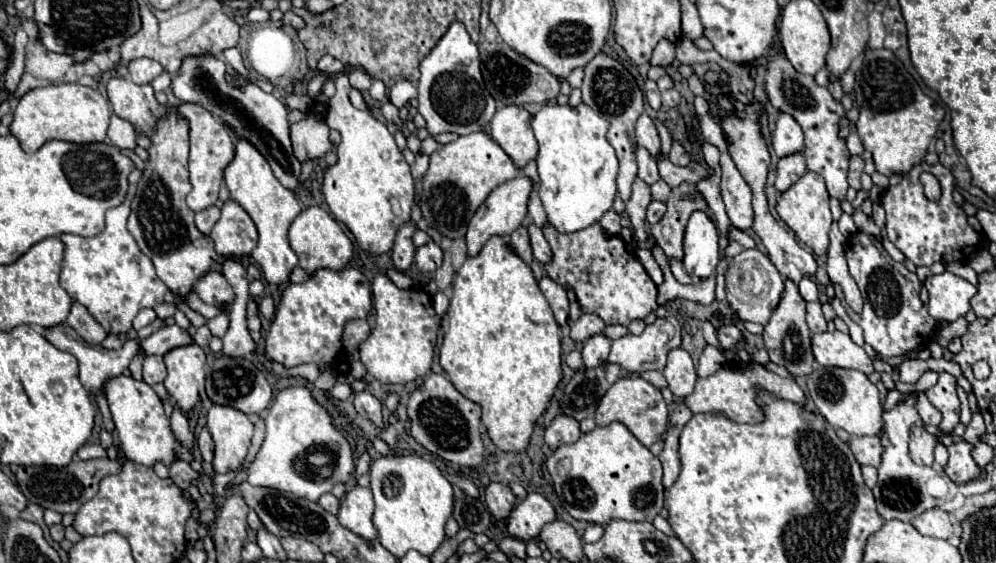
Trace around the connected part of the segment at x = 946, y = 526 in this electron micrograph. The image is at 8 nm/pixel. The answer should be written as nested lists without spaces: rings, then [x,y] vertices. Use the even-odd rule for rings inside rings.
[[[932,508],[926,510],[924,514],[916,516],[912,520],[912,526],[924,534],[924,536],[932,536],[932,538],[950,538],[952,536],[952,522],[948,512],[944,512],[942,508]]]

